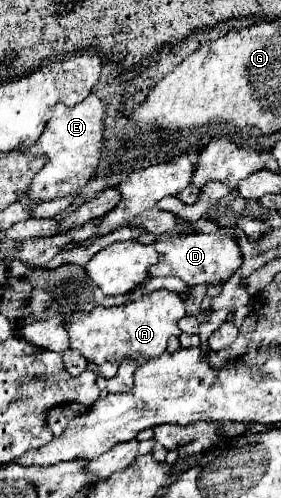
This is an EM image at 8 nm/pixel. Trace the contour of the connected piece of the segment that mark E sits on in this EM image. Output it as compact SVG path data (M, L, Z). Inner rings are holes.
M90 94L82 104L64 106L56 104L54 116L44 130L44 136L30 146L20 148L24 154L46 154L48 164L34 176L32 188L28 198L32 200L56 200L70 192L82 190L92 178L102 158L102 142L104 142L104 118L106 118L106 104L96 96Z

